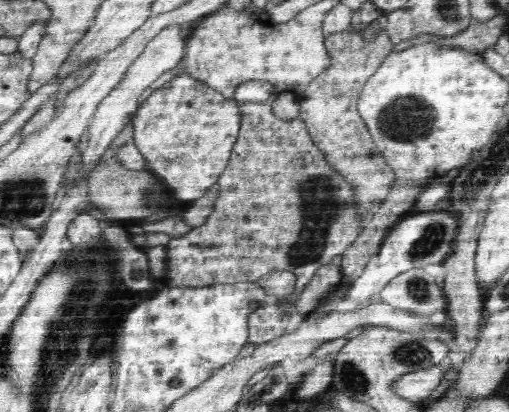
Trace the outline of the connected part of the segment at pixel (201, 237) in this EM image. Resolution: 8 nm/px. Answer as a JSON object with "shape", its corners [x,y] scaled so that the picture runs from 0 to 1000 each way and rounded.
{"shape":[[[532,245],[519,250],[472,250],[468,255],[468,267],[472,267],[472,313],[468,320],[466,340],[458,352],[458,364],[448,393],[448,400],[440,408],[436,425],[426,439],[430,471],[420,485],[420,507],[417,517],[405,529],[401,546],[373,558],[365,570],[352,578],[336,578],[334,590],[330,590],[330,638],[326,653],[330,653],[324,667],[330,667],[330,677],[338,682],[338,694],[346,697],[375,697],[391,699],[417,689],[470,689],[472,684],[503,684],[511,675],[525,667],[527,660],[538,658],[568,658],[574,660],[583,677],[582,697],[578,697],[578,711],[574,711],[572,723],[556,735],[538,738],[534,733],[523,733],[519,740],[511,743],[495,765],[489,769],[489,830],[507,842],[515,833],[534,828],[558,813],[572,801],[582,803],[589,794],[591,784],[597,779],[597,769],[585,762],[580,752],[580,731],[583,721],[591,714],[599,692],[613,677],[613,670],[621,663],[621,655],[635,643],[652,636],[652,626],[660,619],[672,619],[678,604],[699,585],[705,573],[711,546],[711,527],[701,524],[701,507],[697,500],[699,488],[694,481],[694,454],[668,427],[650,400],[644,400],[639,374],[633,371],[613,342],[607,330],[603,308],[599,299],[587,286],[558,294],[542,284],[536,274],[536,262],[532,260]]]}

